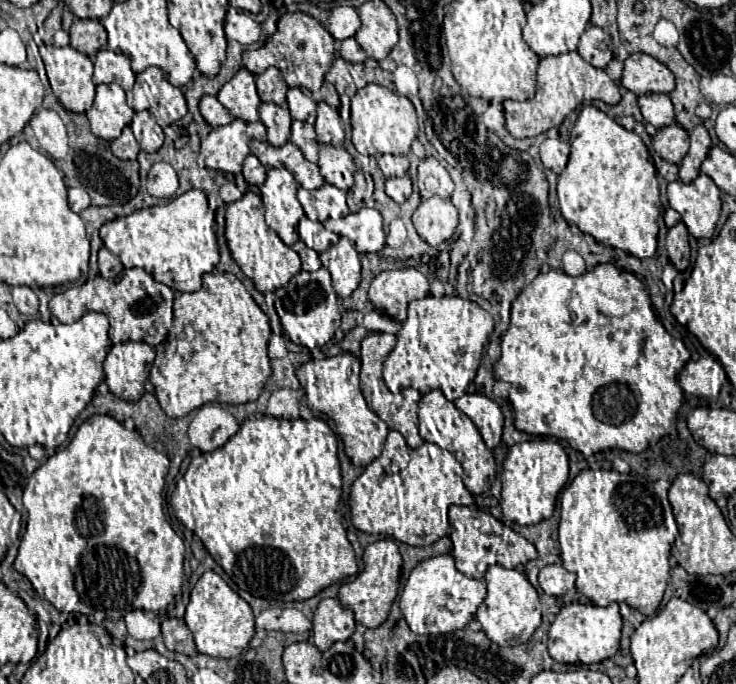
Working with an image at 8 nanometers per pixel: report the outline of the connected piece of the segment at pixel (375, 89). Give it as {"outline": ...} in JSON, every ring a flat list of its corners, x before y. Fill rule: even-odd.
{"outline":[[367,84,351,98,353,144,359,154,409,154,411,142,417,138,417,114,409,98,391,92,379,84]]}

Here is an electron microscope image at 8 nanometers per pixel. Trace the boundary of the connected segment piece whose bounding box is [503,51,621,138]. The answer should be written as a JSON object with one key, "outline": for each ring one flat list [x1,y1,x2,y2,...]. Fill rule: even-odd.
{"outline":[[577,51,559,54,559,56,545,56,539,62,537,70,537,94,533,100,515,102,505,100,505,120,507,130,513,138,531,138,537,136,553,126,561,126,565,116,573,112,585,101,603,100,607,104,617,104,621,100,619,86,607,76,605,70,597,70,584,61],[589,90,589,94,585,94]]}

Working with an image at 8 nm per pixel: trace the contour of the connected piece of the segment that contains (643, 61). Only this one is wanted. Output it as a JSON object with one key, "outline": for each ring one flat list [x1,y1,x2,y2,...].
{"outline":[[631,54,625,60,623,86,637,96,643,94,671,94,675,90,673,72,649,54]]}

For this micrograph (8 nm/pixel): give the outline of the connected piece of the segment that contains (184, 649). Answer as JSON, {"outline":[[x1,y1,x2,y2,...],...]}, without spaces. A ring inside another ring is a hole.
{"outline":[[167,618,161,622,161,632,163,632,163,640,167,650,171,652,179,652,179,654,187,654,187,656,195,656,195,642,193,642,193,634,189,632,189,628,185,626,183,620,177,618]]}

